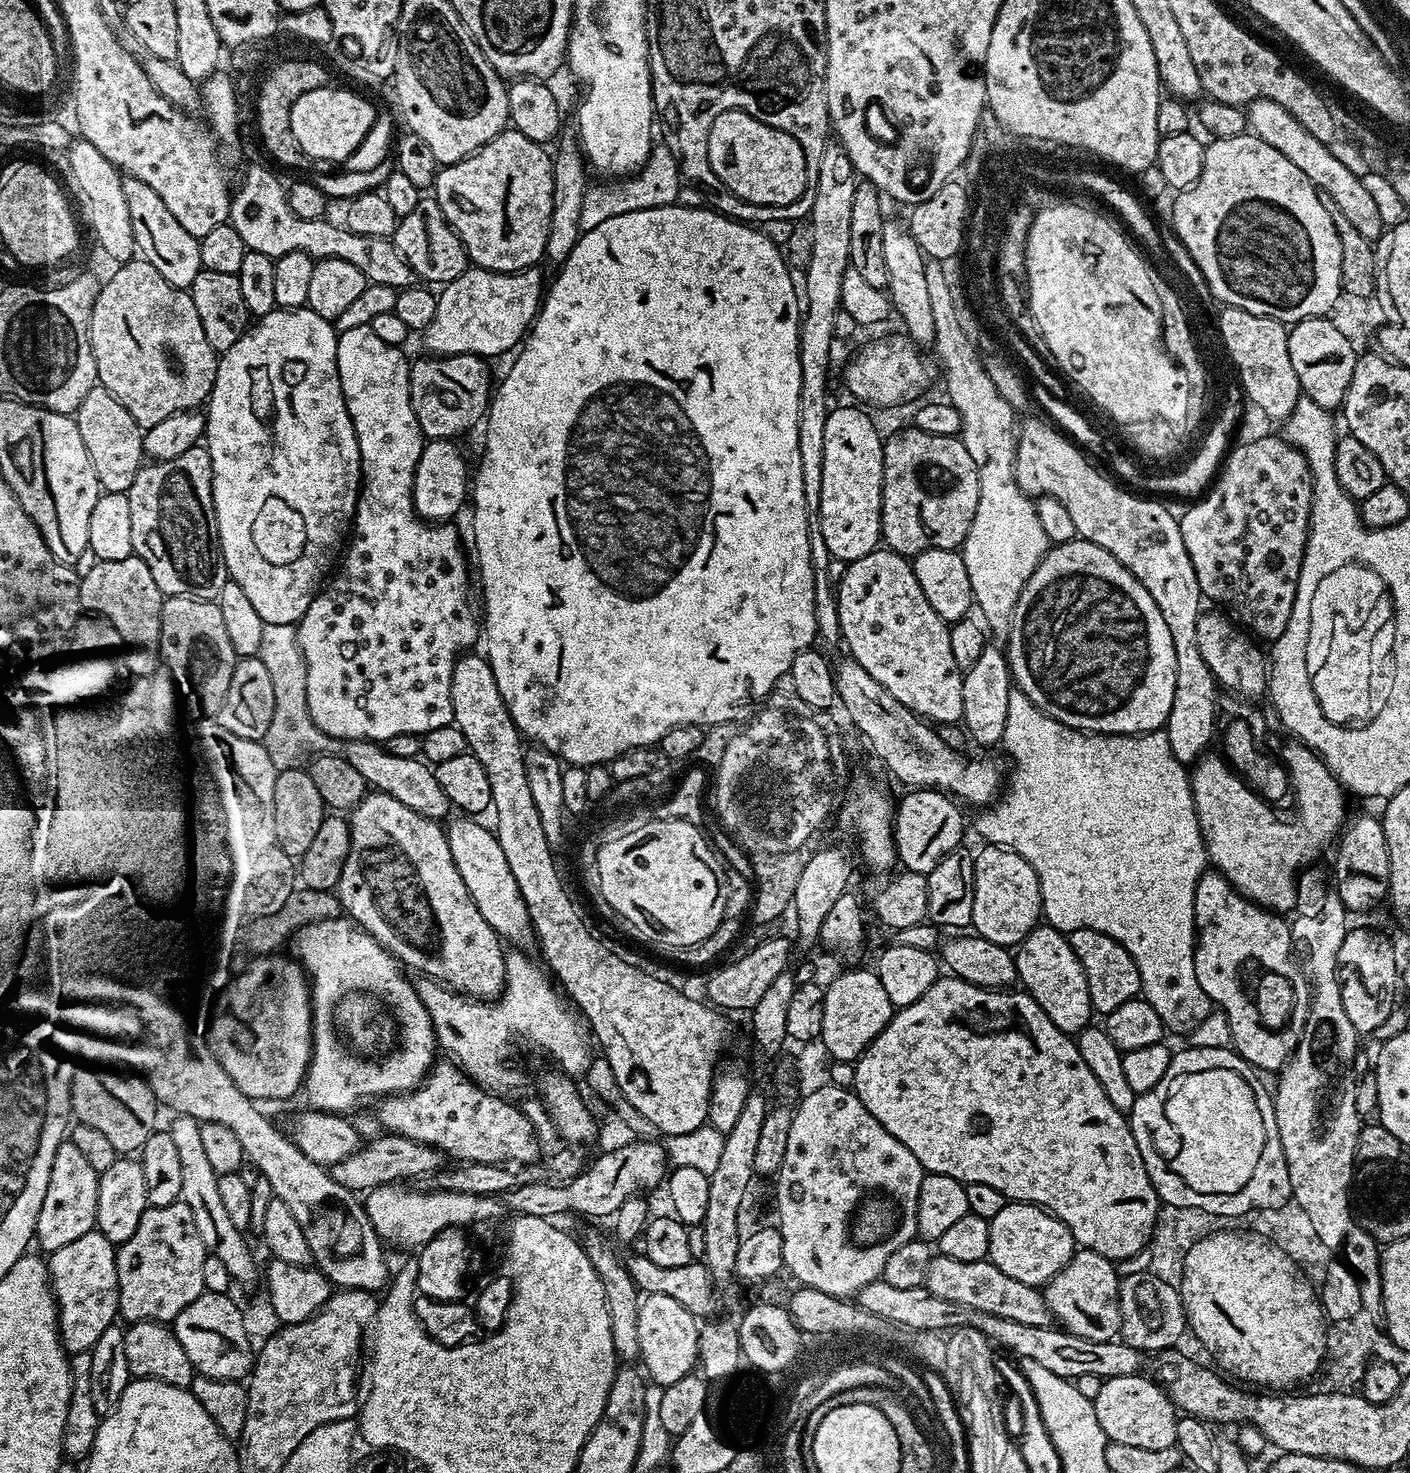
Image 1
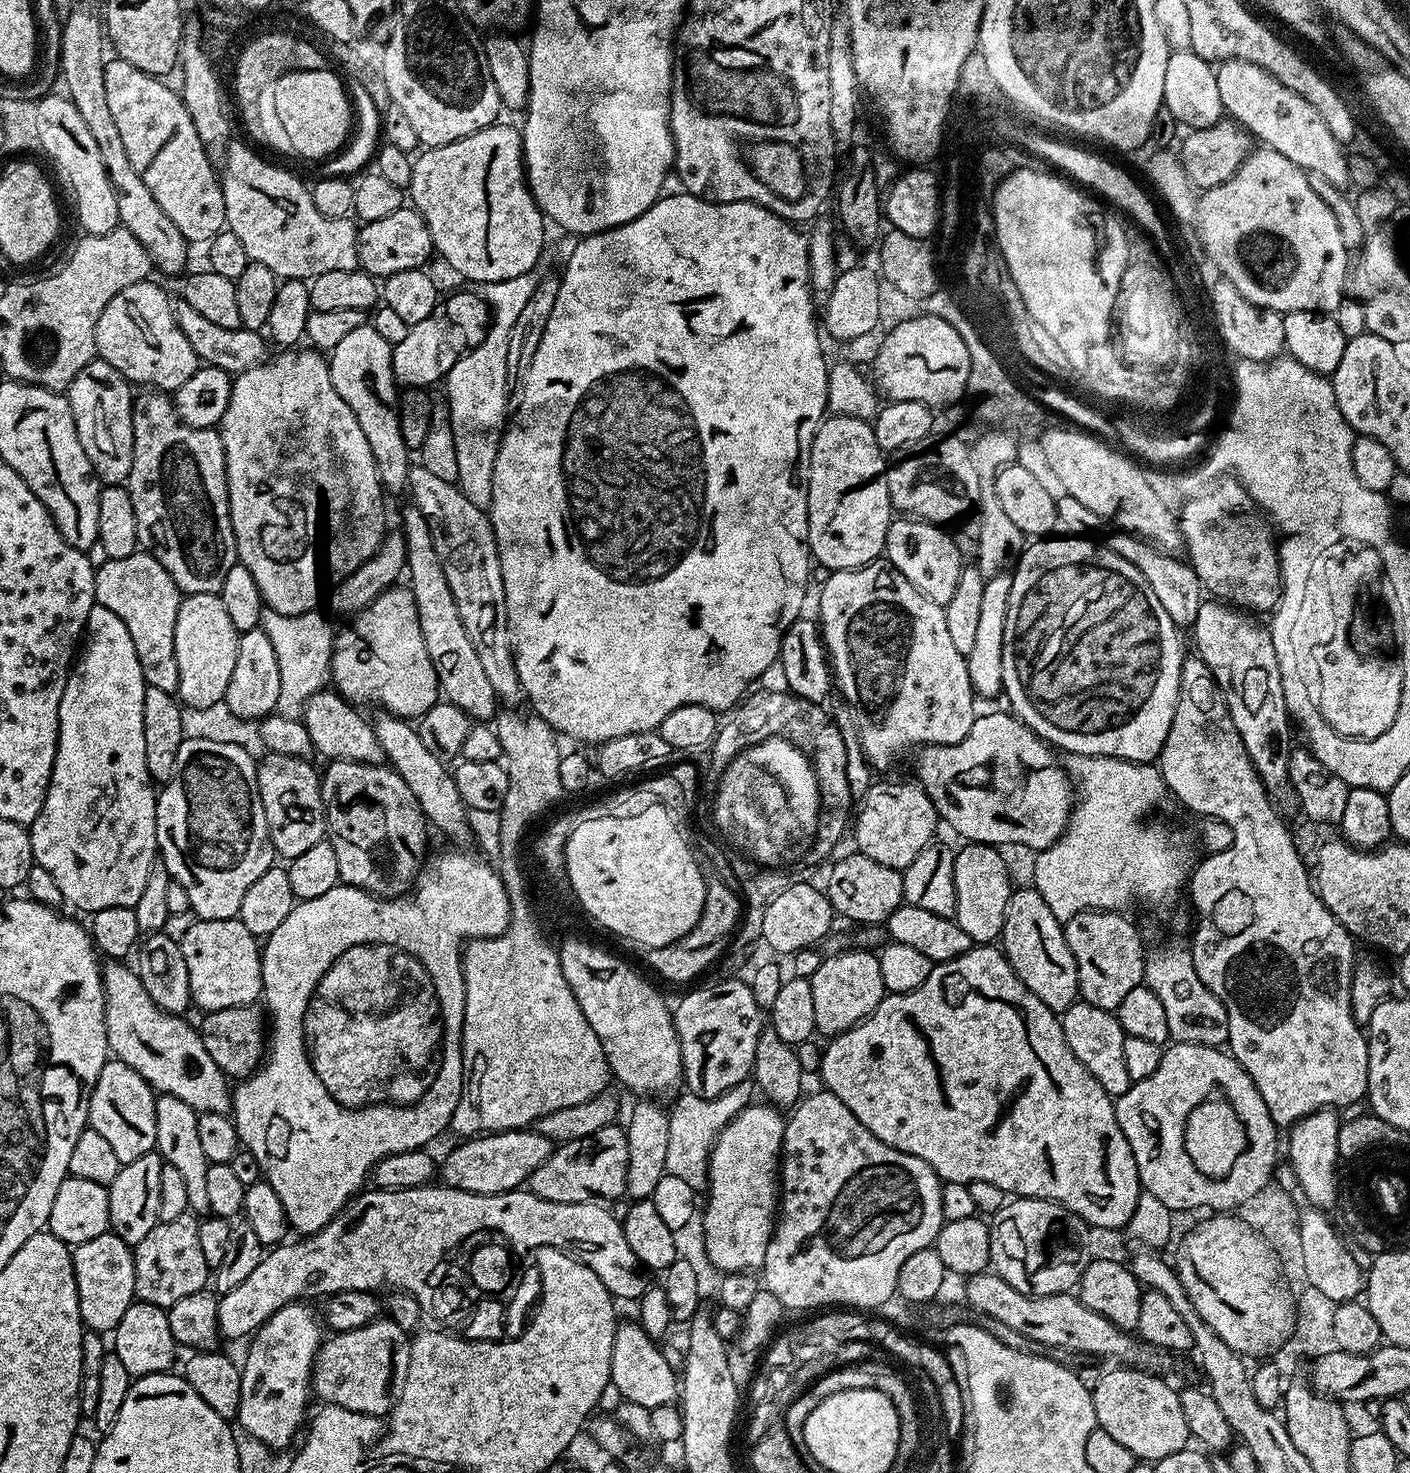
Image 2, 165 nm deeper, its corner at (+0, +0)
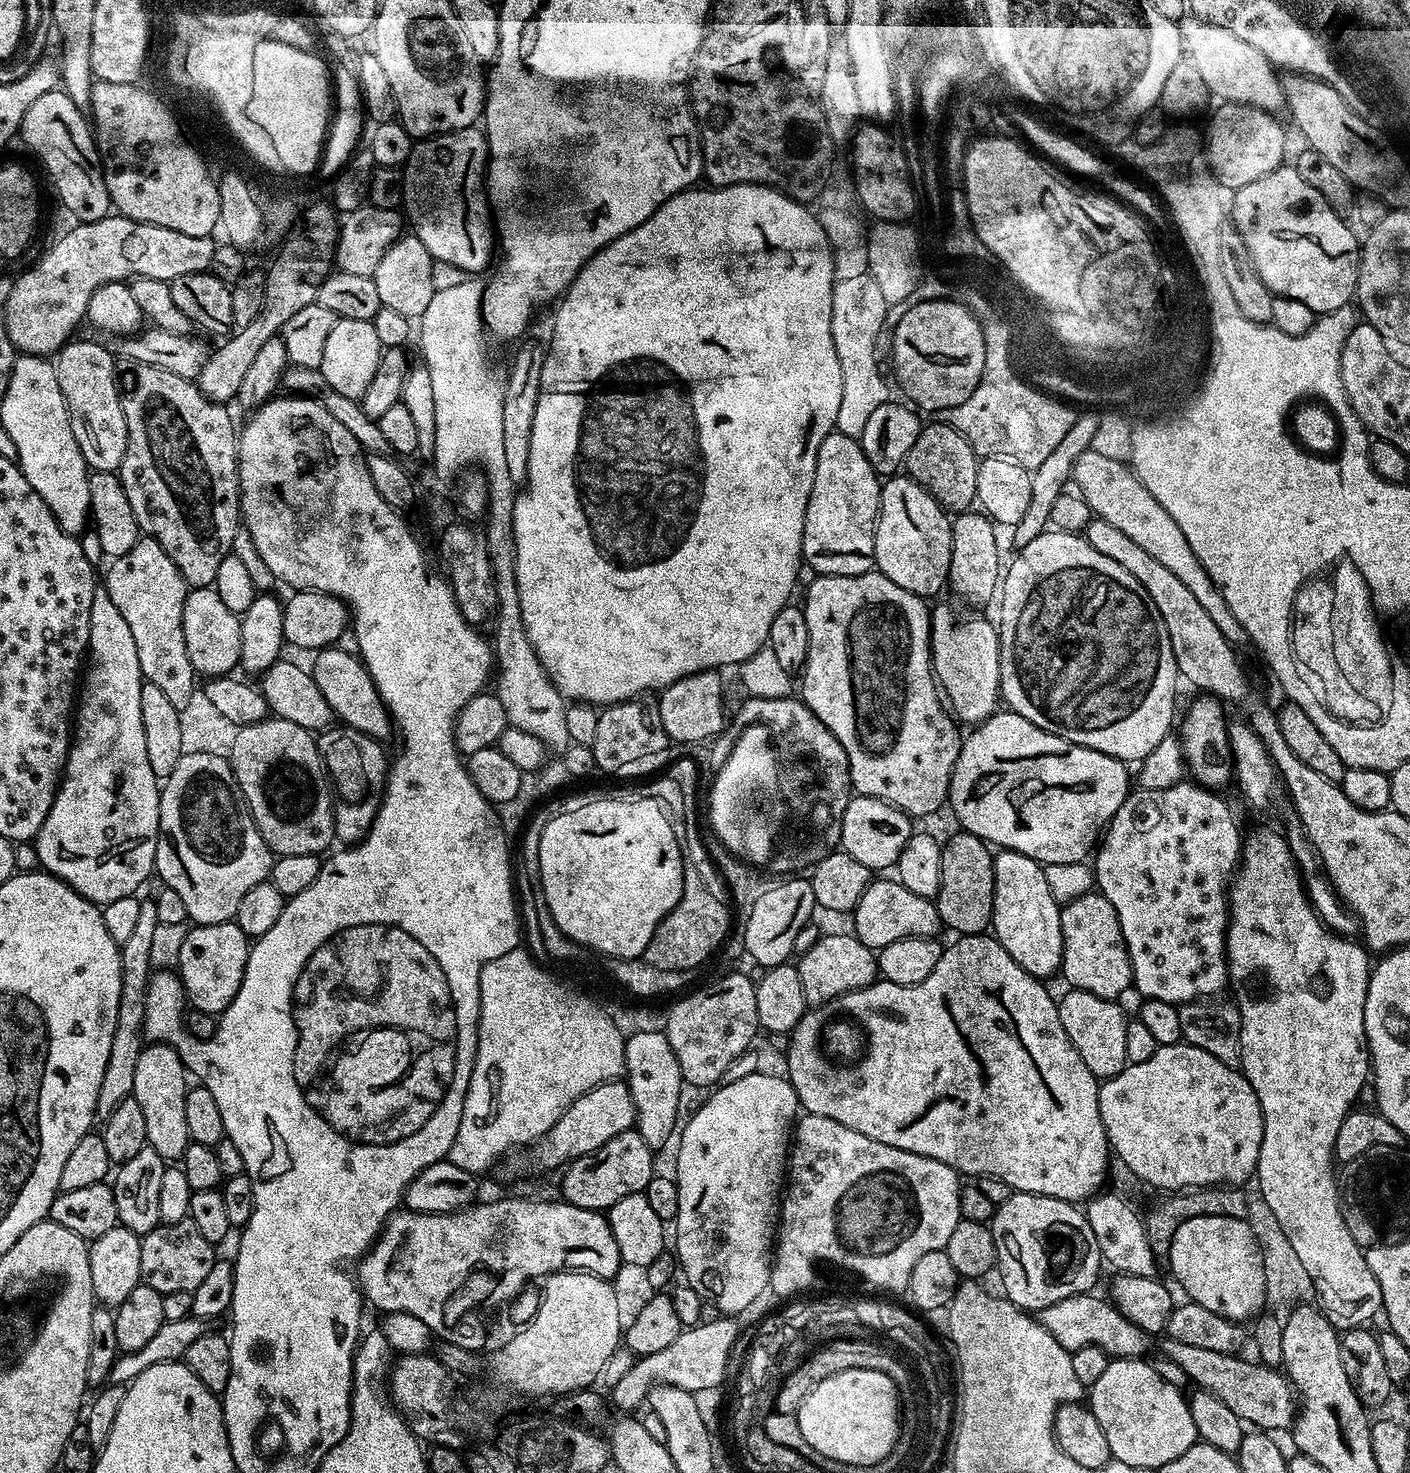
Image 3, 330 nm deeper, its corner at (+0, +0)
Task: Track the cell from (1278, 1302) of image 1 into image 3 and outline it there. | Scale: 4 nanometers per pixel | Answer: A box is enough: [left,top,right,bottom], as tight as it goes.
[1169,1216,1266,1322]

